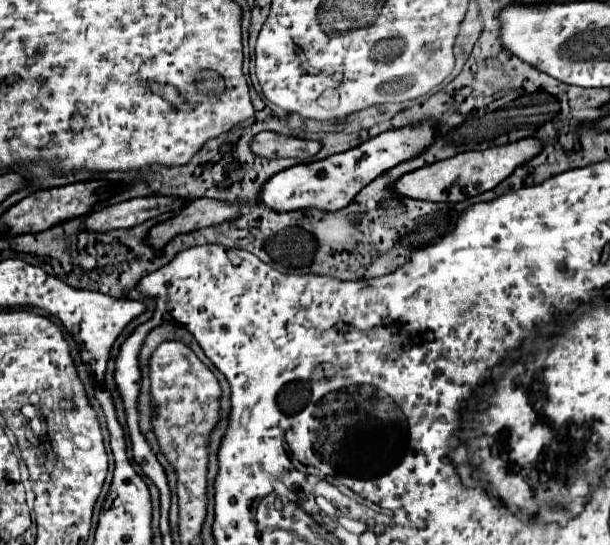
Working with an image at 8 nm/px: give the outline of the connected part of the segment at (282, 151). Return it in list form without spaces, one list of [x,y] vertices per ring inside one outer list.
[[[259,132],[251,140],[251,152],[261,158],[299,158],[307,160],[319,152],[321,144],[311,140],[299,140],[281,136],[275,132]]]

